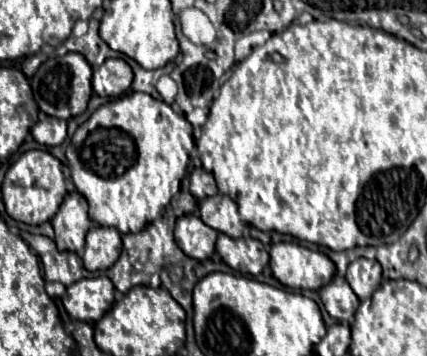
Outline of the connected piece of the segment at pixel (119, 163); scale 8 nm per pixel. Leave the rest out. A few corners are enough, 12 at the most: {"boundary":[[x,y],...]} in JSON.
{"boundary":[[132,91],[66,149],[90,219],[138,233],[180,191],[184,115]]}

